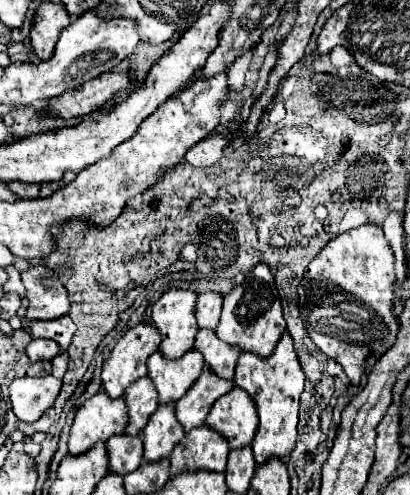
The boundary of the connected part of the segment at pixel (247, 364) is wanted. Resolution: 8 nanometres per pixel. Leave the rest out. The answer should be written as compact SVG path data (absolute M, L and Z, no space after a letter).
M284 333L280 343L276 345L276 353L268 357L268 361L260 361L260 357L252 357L252 353L242 353L236 365L236 387L244 389L252 401L256 403L256 411L260 417L260 425L256 437L252 441L254 459L258 465L266 463L272 457L286 457L296 447L296 425L298 425L298 403L304 391L304 371L292 347L292 337Z

